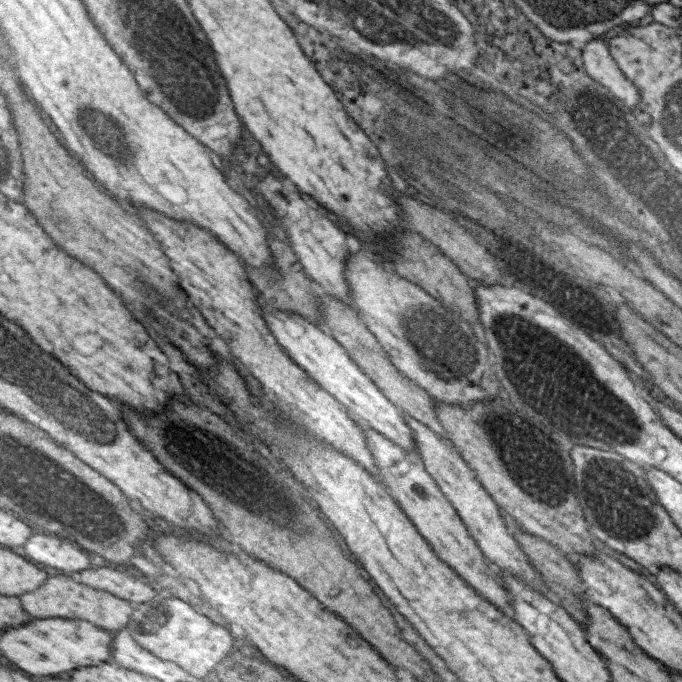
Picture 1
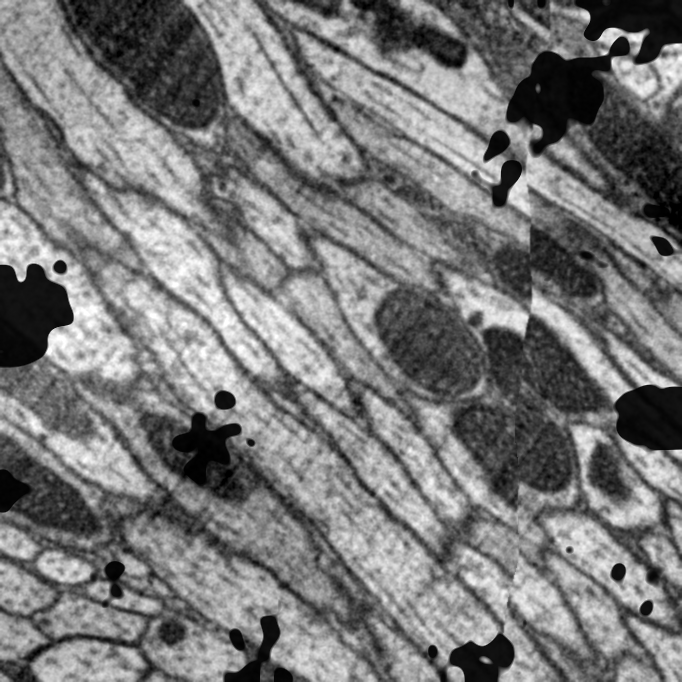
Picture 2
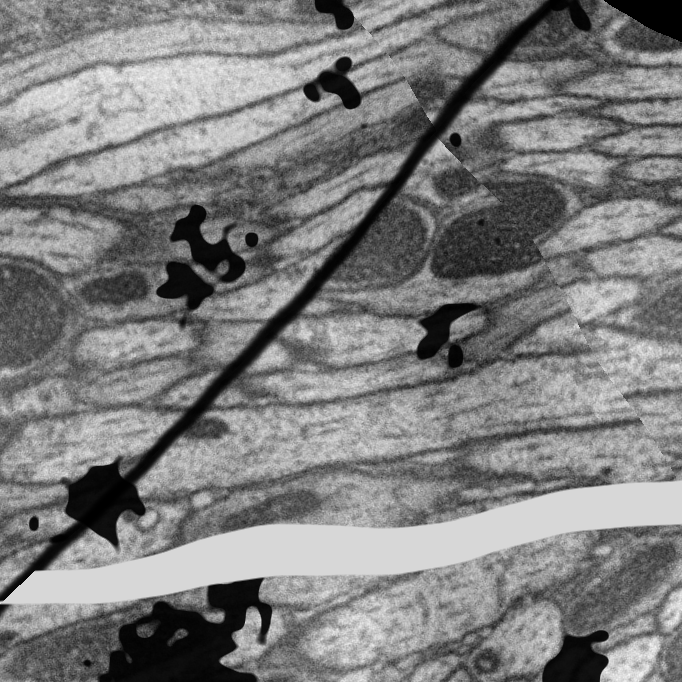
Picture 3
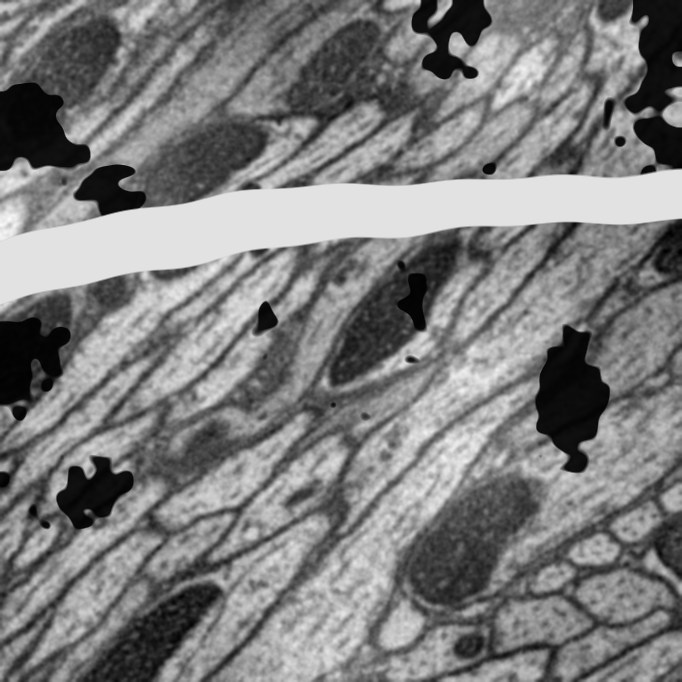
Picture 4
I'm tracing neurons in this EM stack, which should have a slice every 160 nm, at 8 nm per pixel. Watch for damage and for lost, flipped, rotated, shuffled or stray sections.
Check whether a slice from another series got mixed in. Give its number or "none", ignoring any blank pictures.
none

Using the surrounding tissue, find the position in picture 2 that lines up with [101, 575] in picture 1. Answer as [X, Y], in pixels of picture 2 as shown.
[100, 590]

